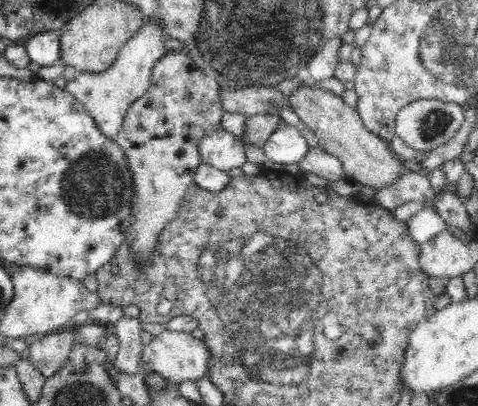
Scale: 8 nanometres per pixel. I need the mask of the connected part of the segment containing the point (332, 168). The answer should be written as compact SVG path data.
M319 146L314 150L309 150L306 157L298 163L298 167L300 169L298 172L299 175L302 175L304 172L314 172L329 182L348 178L340 159L335 155L330 155L328 152L321 150Z

